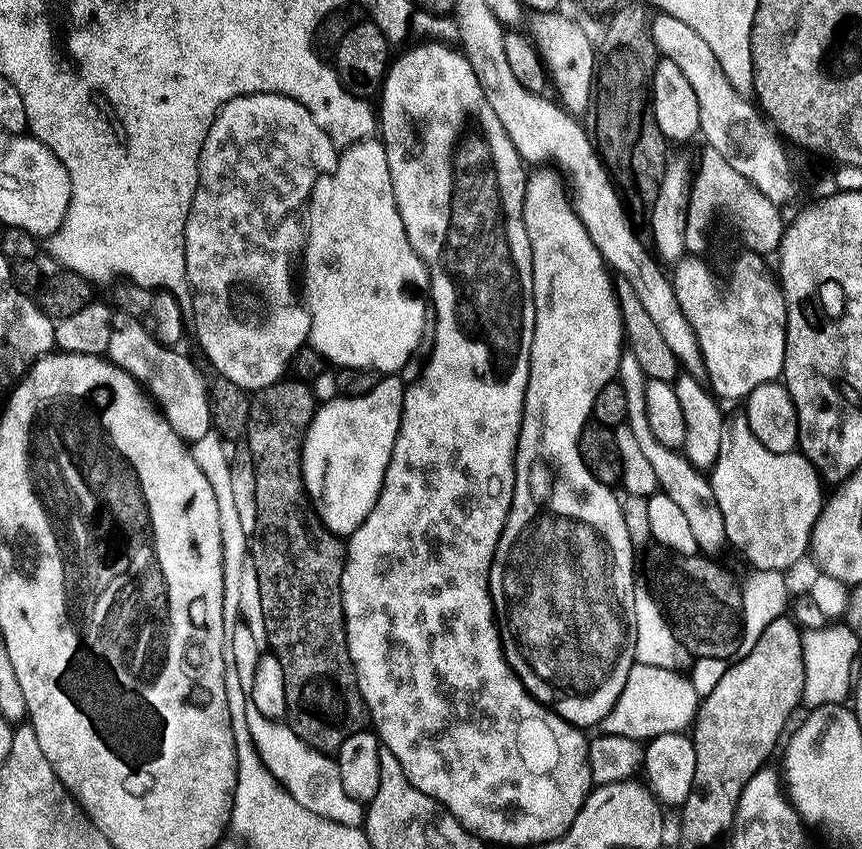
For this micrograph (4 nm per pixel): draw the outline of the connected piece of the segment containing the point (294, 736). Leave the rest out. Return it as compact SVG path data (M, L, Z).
M249 703L250 734L261 761L272 777L308 811L342 826L360 828L366 820L365 805L360 804L342 786L340 765L331 755L311 748L295 730L284 722L267 720L258 706Z

